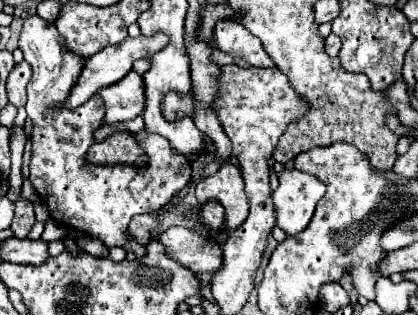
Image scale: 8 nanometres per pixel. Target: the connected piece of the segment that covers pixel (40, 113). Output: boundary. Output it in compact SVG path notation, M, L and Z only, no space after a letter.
M28 16L24 20L18 46L24 52L24 60L34 70L32 80L28 84L28 102L26 102L28 118L34 124L32 156L30 156L30 182L32 182L34 190L46 202L50 216L58 224L68 226L70 230L88 232L90 236L100 238L108 248L124 246L126 250L136 252L136 256L144 256L144 246L136 244L134 240L128 240L128 222L136 214L146 214L146 212L158 210L176 192L180 192L190 182L191 165L182 156L176 156L176 152L172 152L172 148L168 148L168 140L164 140L162 136L152 136L152 132L144 132L144 130L136 134L136 140L142 144L142 148L146 148L146 154L148 154L148 164L144 170L138 170L138 168L126 166L126 164L114 164L110 168L110 166L94 166L94 164L86 162L86 152L94 144L92 134L96 128L100 128L100 120L104 118L104 112L100 112L100 100L96 100L96 96L92 96L86 104L82 104L80 108L76 108L72 112L68 112L64 108L54 108L58 102L64 100L64 96L68 96L72 84L76 82L76 76L80 74L84 60L80 56L72 56L72 52L68 52L68 48L64 48L64 38L56 32L56 26L42 20L40 16Z

